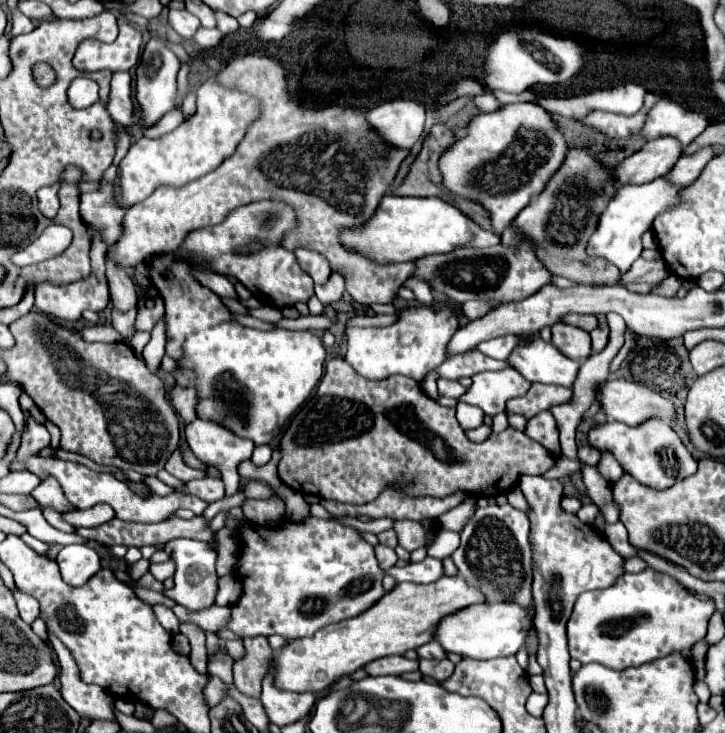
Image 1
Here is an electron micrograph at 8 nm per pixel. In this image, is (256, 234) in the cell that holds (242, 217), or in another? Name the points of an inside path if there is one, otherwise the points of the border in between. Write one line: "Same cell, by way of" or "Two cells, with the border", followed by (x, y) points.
Same cell, by way of (250, 225)

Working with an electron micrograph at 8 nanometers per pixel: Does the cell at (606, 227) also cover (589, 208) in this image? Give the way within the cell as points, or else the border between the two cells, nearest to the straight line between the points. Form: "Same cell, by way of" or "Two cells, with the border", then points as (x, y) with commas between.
Two cells, with the border (615, 196), (607, 204), (603, 213), (600, 213), (600, 218), (596, 223), (596, 227), (594, 227), (591, 237), (588, 237), (586, 246)

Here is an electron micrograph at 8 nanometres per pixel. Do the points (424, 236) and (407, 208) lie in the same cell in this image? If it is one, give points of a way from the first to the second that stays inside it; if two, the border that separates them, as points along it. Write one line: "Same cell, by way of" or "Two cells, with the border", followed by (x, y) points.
Same cell, by way of (416, 219)

